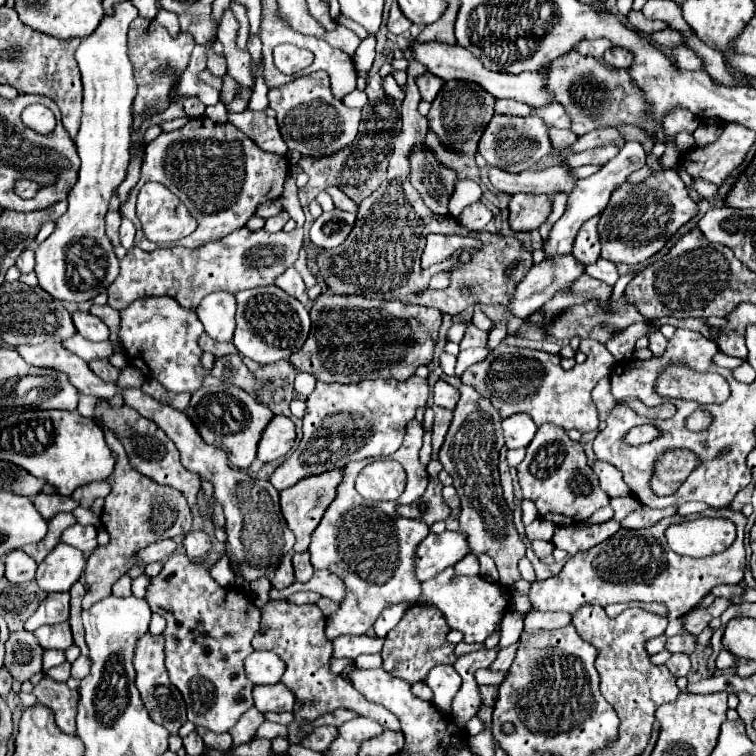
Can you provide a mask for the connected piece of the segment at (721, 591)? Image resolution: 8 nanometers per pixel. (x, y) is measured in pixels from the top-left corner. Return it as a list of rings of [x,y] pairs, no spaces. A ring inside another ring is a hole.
[[[718,585],[716,586],[711,593],[716,598],[726,598],[731,599],[733,597],[743,597],[745,590],[739,585]]]

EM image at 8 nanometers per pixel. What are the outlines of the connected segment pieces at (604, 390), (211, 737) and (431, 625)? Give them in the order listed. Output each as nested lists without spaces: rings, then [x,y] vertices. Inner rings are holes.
[[[603,377],[595,389],[593,389],[593,401],[597,405],[597,411],[601,415],[601,421],[607,419],[609,415],[609,409],[613,409],[615,401],[613,401],[613,395],[611,395],[611,387],[609,387],[609,377]]]
[[[197,727],[197,733],[201,735],[201,739],[205,741],[207,747],[213,747],[213,749],[227,749],[231,745],[231,735],[229,733],[211,733],[207,729],[201,729]]]
[[[415,603],[397,623],[397,627],[391,629],[385,637],[385,645],[381,651],[383,669],[399,679],[405,679],[407,683],[417,683],[427,677],[431,667],[441,665],[441,663],[453,665],[455,653],[453,653],[453,643],[447,641],[449,631],[451,627],[447,625],[445,617],[441,615],[437,607]]]

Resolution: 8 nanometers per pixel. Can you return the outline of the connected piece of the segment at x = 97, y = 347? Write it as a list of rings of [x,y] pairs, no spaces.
[[[75,333],[73,337],[69,337],[67,341],[63,341],[63,347],[75,355],[79,355],[85,361],[91,361],[91,357],[111,357],[113,349],[111,349],[111,341],[105,343],[93,343],[87,341],[85,337],[81,337],[79,333]]]

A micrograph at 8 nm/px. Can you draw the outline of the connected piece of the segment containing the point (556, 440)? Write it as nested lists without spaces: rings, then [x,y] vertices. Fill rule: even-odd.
[[[557,425],[539,427],[527,447],[525,459],[517,465],[517,477],[523,497],[537,505],[541,519],[551,521],[557,527],[577,525],[589,519],[597,509],[609,505],[609,495],[599,487],[599,479],[591,471],[581,443],[571,441],[565,429],[559,429]]]

